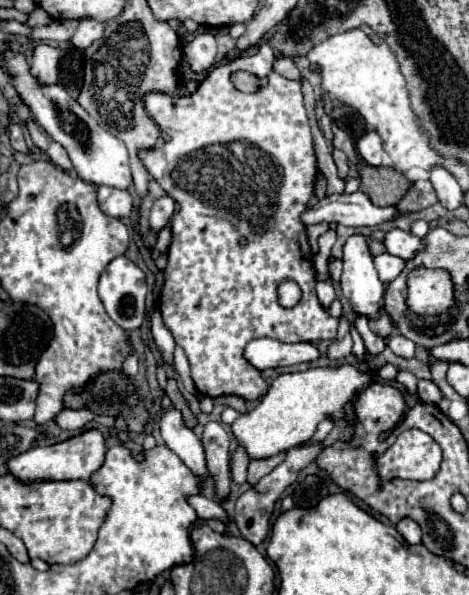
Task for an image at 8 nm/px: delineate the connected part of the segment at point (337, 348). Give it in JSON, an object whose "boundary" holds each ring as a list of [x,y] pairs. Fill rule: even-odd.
{"boundary":[[[343,314],[341,320],[339,320],[339,334],[335,338],[335,342],[329,346],[329,356],[335,358],[335,360],[341,360],[345,358],[351,348],[353,348],[353,340],[351,340],[351,320]]]}

